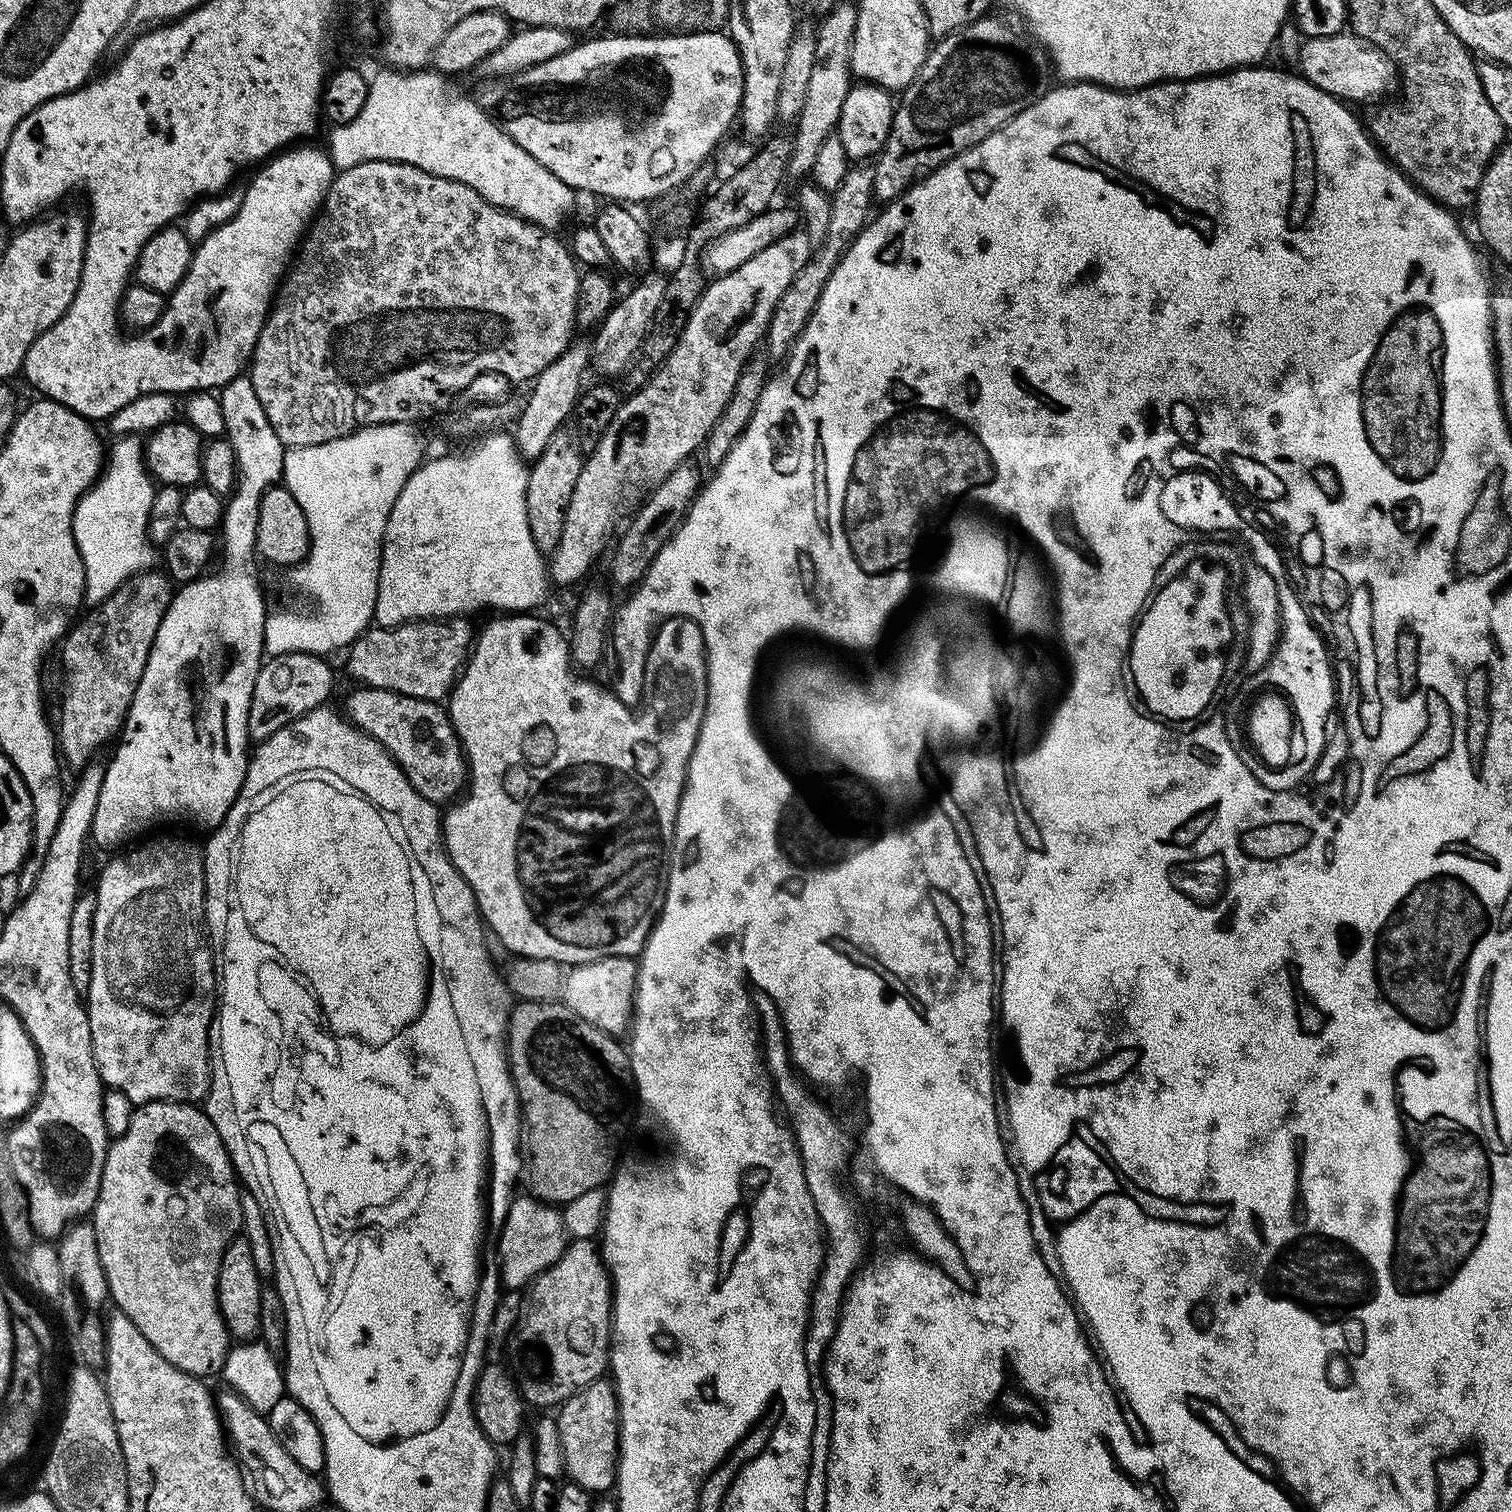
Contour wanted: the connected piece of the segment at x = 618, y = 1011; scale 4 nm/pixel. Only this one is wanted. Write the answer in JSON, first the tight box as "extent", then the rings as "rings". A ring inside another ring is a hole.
{"extent":[563,956,637,1037],"rings":[[[611,956],[569,967],[563,977],[563,1003],[586,1022],[598,1026],[598,1030],[623,1037],[623,1032],[625,1035],[629,1031],[634,1015],[637,967],[637,961],[631,956]]]}

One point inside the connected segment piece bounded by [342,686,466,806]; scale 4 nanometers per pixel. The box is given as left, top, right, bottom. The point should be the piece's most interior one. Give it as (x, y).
(417, 733)

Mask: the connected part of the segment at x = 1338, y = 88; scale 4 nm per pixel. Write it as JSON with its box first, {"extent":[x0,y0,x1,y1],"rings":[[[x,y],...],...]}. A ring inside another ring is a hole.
{"extent":[1299,34,1398,102],"rings":[[[1355,34],[1313,36],[1303,41],[1300,48],[1299,75],[1309,80],[1318,90],[1335,96],[1341,102],[1376,100],[1398,88],[1398,69],[1384,51],[1366,43]]]}

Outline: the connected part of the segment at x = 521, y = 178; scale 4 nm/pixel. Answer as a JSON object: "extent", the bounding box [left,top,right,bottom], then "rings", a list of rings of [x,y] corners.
{"extent":[326,68,576,231],"rings":[[[382,68],[375,77],[372,76],[368,85],[368,92],[366,102],[360,114],[356,116],[354,121],[350,123],[335,125],[331,130],[330,140],[326,143],[329,156],[332,160],[333,167],[337,171],[344,171],[356,165],[361,165],[362,162],[368,161],[398,161],[400,164],[408,164],[417,166],[420,170],[434,174],[436,177],[450,178],[454,181],[460,181],[464,185],[470,186],[471,189],[477,190],[478,194],[482,194],[484,198],[492,205],[499,208],[504,208],[509,212],[515,213],[516,216],[522,217],[524,220],[530,221],[532,224],[538,225],[548,231],[557,231],[560,229],[562,222],[566,216],[571,212],[574,206],[574,198],[576,198],[575,189],[569,187],[568,184],[562,182],[557,175],[551,174],[546,166],[542,166],[536,158],[531,157],[529,153],[518,145],[508,134],[504,132],[503,127],[486,112],[478,102],[477,104],[468,98],[458,98],[452,92],[449,84],[451,84],[443,73],[435,70],[406,70],[400,71],[393,68]]]}

